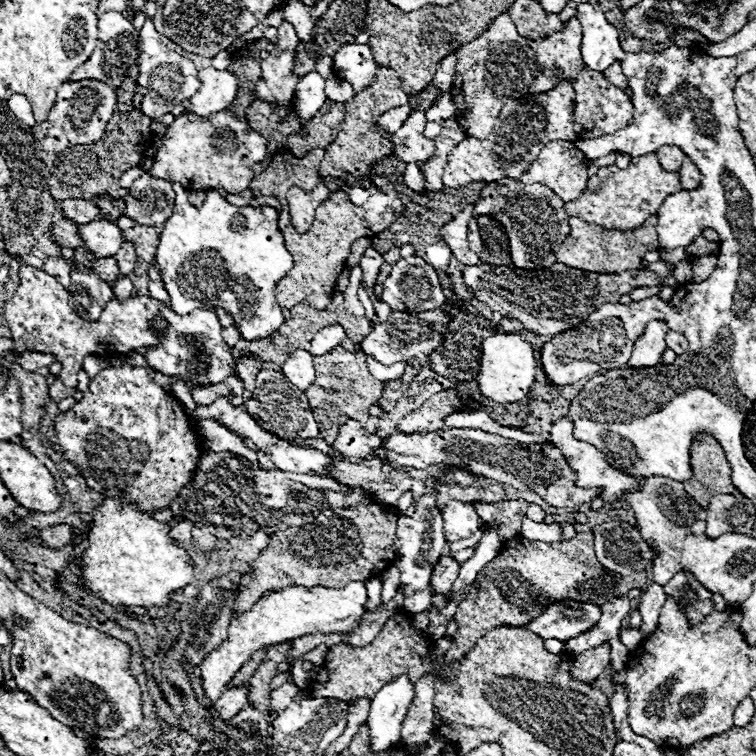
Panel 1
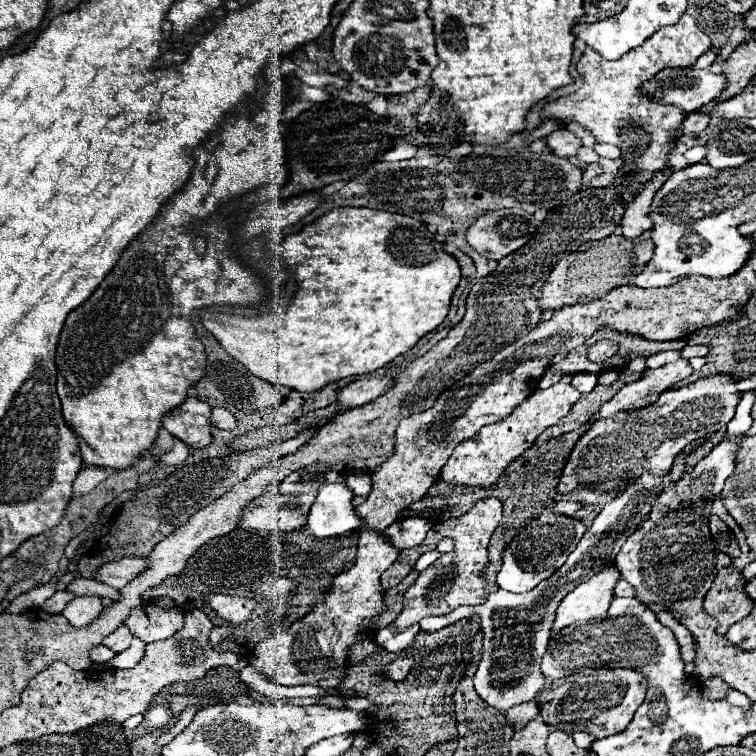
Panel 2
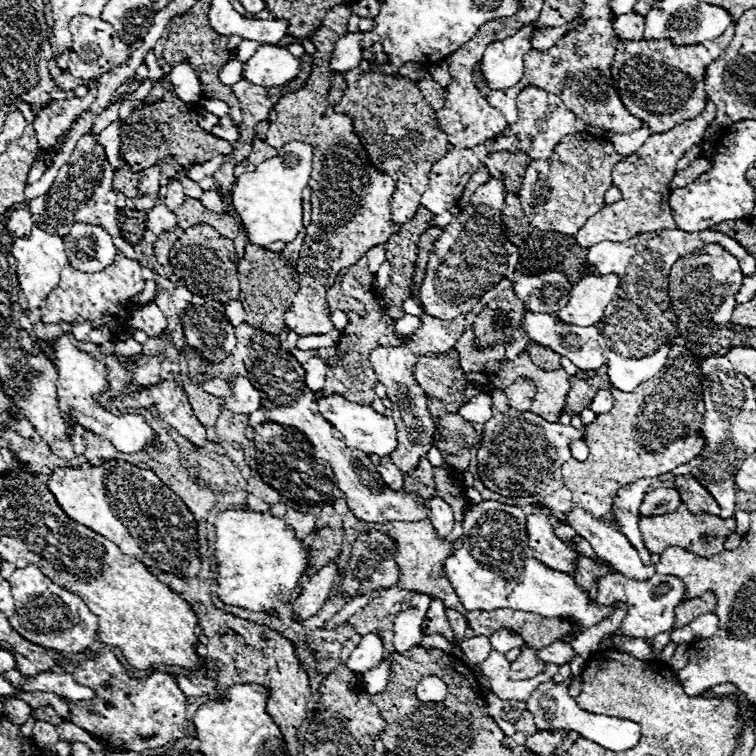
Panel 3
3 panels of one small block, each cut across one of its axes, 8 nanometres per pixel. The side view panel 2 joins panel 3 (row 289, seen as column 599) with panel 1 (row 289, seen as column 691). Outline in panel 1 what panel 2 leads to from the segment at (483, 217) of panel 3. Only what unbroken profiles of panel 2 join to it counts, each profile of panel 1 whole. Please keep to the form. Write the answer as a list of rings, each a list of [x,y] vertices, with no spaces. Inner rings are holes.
[[[420,256],[400,258],[392,266],[392,272],[384,282],[384,292],[380,298],[388,302],[392,310],[402,310],[402,312],[426,312],[428,308],[440,308],[446,302],[438,272],[430,264],[426,264]]]

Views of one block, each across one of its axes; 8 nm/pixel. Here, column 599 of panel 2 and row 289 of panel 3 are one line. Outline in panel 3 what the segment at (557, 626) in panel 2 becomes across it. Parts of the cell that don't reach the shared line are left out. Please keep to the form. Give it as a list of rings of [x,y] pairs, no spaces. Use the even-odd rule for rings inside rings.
[[[590,274],[574,284],[568,296],[570,298],[568,304],[562,310],[558,310],[556,316],[562,322],[570,324],[580,324],[580,326],[596,324],[602,318],[608,302],[616,298],[618,286],[620,278],[616,278],[616,274],[604,274],[604,276]]]

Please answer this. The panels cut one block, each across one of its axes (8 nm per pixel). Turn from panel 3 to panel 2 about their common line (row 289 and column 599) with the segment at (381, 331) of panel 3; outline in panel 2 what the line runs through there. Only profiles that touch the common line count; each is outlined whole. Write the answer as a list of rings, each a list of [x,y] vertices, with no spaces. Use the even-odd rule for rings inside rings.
[[[602,340],[602,342],[596,342],[594,346],[590,346],[588,350],[588,358],[592,362],[598,362],[602,364],[606,358],[610,358],[612,354],[616,354],[616,342],[612,340]]]

